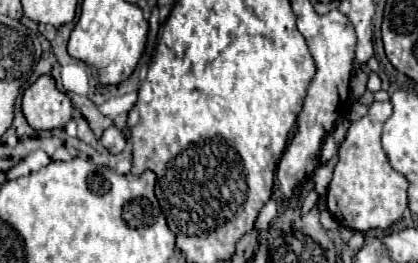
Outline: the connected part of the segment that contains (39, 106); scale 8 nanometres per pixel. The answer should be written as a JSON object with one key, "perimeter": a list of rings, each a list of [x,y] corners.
{"perimeter":[[[41,76],[23,92],[21,110],[31,128],[53,130],[63,128],[71,120],[73,104],[65,92],[57,90],[51,76]]]}

